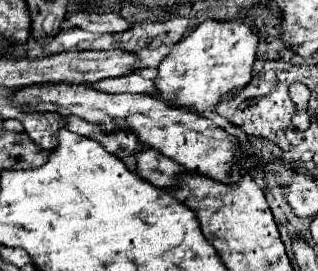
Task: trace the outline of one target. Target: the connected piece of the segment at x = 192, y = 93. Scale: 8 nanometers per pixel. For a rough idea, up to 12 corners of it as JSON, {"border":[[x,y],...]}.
{"border":[[205,21],[159,65],[171,107],[215,109],[251,81],[259,37]]}

